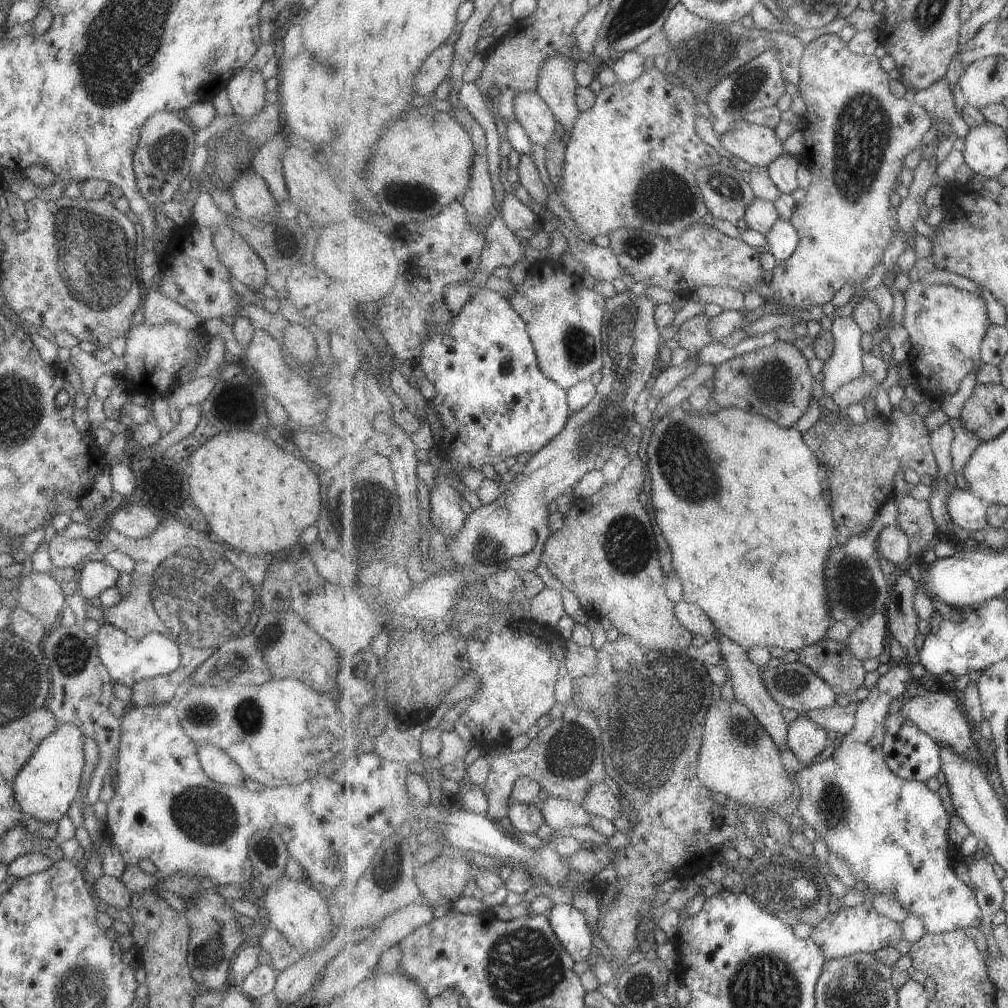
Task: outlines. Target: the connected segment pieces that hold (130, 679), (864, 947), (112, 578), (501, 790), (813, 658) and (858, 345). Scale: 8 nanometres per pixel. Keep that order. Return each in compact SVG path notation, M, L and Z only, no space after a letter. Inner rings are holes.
M105 623L95 636L98 643L100 662L108 669L113 682L125 684L133 689L136 682L152 679L158 675L170 674L181 661L179 646L172 642L171 638L161 634L148 634L142 640L134 640L124 634L123 630L116 626Z
M863 903L830 914L822 924L814 928L811 936L824 948L830 961L856 953L875 953L886 947L898 946L904 940L904 923L896 922L880 914L872 903Z
M108 561L88 562L82 568L80 592L88 603L97 602L104 590L112 588L118 582L119 570L116 570Z
M571 700L566 705L562 718L554 719L550 725L543 728L529 747L523 751L512 751L507 754L506 749L504 753L503 749L498 747L486 748L492 764L492 772L485 788L491 800L488 818L502 825L511 810L508 805L513 798L516 782L522 777L535 778L551 796L560 796L583 805L592 786L608 780L606 745L603 735L600 718L596 716L594 710L580 708L574 700Z
M824 639L799 653L800 662L818 672L837 695L851 694L866 684L864 662L852 654L845 642Z
M849 315L846 317L838 317L834 319L832 330L836 337L836 352L830 362L824 363L823 374L824 380L822 381L825 396L833 397L842 386L858 380L864 376L864 344L863 338L865 335L864 329L856 320L854 316Z

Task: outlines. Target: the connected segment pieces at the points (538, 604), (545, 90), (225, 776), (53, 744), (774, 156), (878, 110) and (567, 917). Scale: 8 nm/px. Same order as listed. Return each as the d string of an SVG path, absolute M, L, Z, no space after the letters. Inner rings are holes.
M548 587L542 594L529 601L533 619L542 626L558 628L560 620L567 615L561 591Z
M552 56L541 72L539 92L554 110L565 130L574 130L582 110L577 99L576 66L580 56Z
M204 743L198 747L198 758L208 778L226 786L244 785L243 770L218 746Z
M60 722L56 730L36 746L24 768L13 780L16 800L25 815L44 822L57 823L67 815L72 802L78 796L80 778L84 774L84 739L84 734L76 726Z
M748 120L740 121L729 133L722 135L720 140L732 155L743 158L754 167L769 167L786 152L784 140L776 134L776 129Z
M838 33L825 34L809 40L802 58L802 82L799 87L809 106L805 117L808 119L808 122L816 125L814 130L810 130L814 134L808 132L808 142L813 144L807 150L812 158L811 172L813 179L805 200L799 203L796 214L791 220L801 236L799 249L786 262L779 262L775 274L769 282L773 291L776 292L776 296L774 296L774 299L767 301L784 308L784 310L792 310L792 308L810 310L811 308L816 308L816 306L828 304L828 302L834 300L834 296L846 284L854 285L858 291L861 290L860 287L864 284L864 280L868 280L874 274L874 270L878 268L878 264L885 260L887 248L891 245L892 240L896 238L896 234L898 234L899 204L896 199L896 188L898 188L900 178L902 178L902 172L904 172L906 166L906 158L908 158L910 152L914 152L914 150L922 146L924 134L935 126L932 114L926 110L926 107L918 104L915 100L912 101L904 97L898 98L898 96L894 95L894 92L890 89L890 82L892 81L890 80L890 72L882 68L882 62L880 62L879 58L874 54L860 56L848 45L848 42L842 36L839 36Z
M556 905L550 913L552 926L560 940L568 947L574 958L580 961L587 961L595 950L592 942L592 929L588 924L588 918L582 910L574 906Z

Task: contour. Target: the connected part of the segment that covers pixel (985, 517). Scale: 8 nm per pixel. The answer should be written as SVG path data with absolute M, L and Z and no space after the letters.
M961 488L952 490L948 500L955 524L971 532L984 530L990 525L990 505L991 503L980 498L974 491Z

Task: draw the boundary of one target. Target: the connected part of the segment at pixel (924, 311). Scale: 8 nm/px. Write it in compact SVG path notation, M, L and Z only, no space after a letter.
M913 277L906 291L906 320L913 347L908 360L926 378L926 392L932 396L956 394L970 372L983 363L983 342L991 329L988 300L944 283L923 284Z

